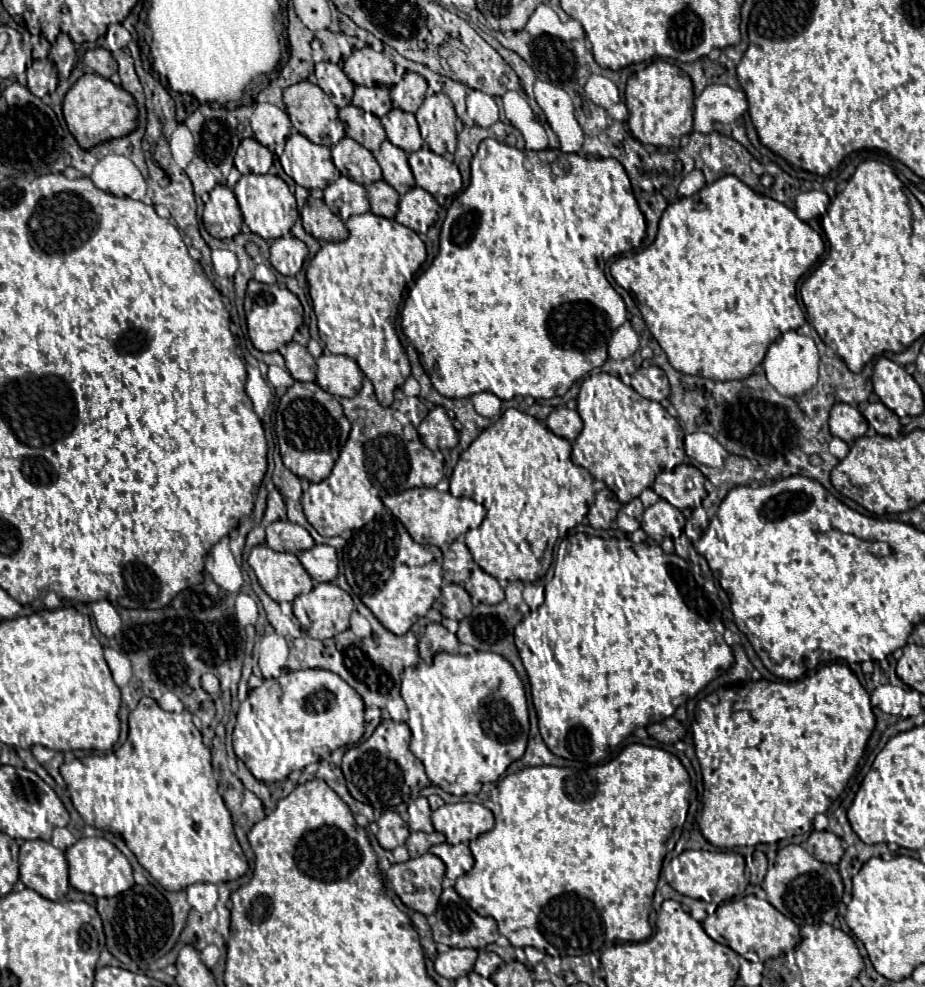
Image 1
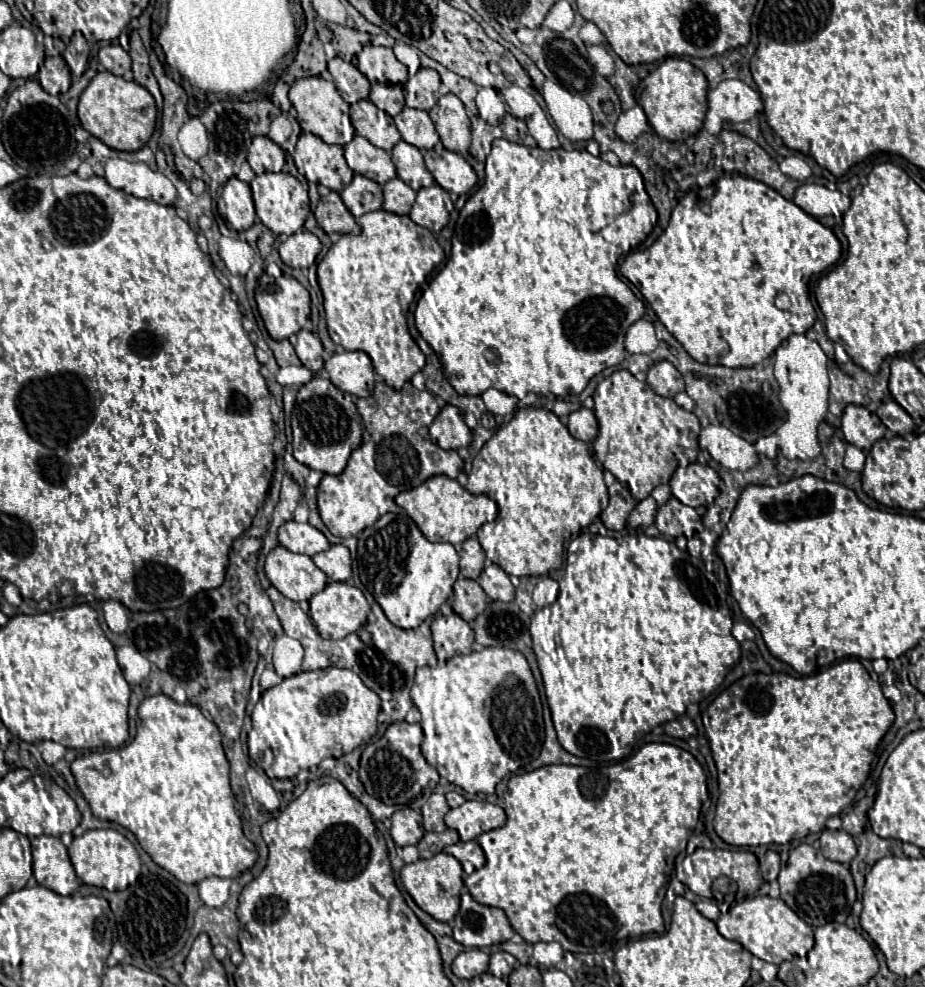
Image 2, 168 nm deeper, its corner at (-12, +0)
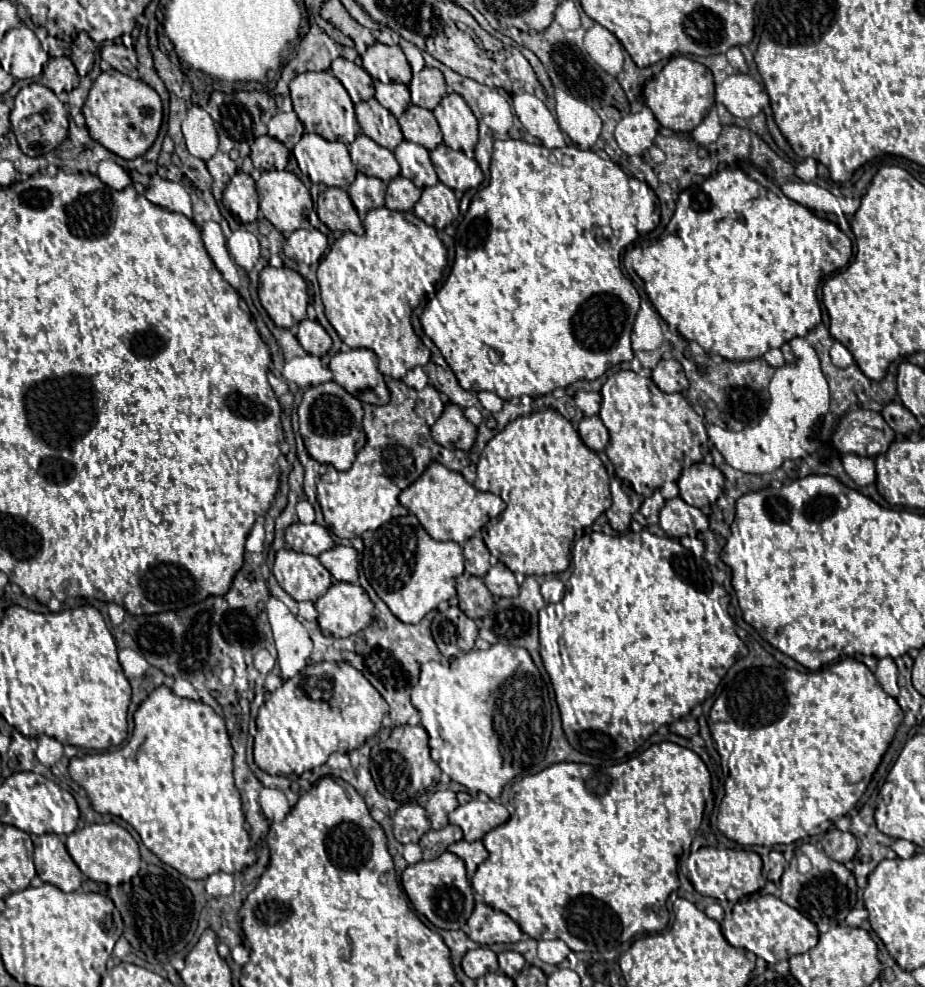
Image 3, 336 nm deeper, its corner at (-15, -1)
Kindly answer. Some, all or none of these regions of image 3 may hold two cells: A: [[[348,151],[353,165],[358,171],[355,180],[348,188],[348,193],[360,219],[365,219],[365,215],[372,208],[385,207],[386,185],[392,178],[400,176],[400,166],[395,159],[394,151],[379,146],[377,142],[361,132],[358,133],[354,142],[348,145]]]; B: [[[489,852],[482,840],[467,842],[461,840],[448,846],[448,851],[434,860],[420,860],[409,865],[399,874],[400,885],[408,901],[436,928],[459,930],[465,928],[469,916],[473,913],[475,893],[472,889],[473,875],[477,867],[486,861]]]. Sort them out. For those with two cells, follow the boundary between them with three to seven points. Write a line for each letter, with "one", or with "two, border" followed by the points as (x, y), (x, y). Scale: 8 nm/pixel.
A: two, border (358, 173), (378, 177), (386, 184)
B: two, border (448, 851), (454, 853), (464, 863), (465, 874), (470, 880)

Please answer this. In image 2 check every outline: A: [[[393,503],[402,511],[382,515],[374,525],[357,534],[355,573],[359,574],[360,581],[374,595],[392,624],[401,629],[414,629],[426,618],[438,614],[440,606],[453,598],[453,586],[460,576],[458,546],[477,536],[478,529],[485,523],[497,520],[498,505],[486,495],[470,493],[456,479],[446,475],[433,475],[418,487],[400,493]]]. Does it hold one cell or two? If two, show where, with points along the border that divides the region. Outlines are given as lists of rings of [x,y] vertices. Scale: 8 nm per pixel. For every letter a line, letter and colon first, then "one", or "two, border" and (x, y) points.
A: two, border (402, 511), (412, 519), (417, 528), (432, 542), (447, 541), (457, 547)

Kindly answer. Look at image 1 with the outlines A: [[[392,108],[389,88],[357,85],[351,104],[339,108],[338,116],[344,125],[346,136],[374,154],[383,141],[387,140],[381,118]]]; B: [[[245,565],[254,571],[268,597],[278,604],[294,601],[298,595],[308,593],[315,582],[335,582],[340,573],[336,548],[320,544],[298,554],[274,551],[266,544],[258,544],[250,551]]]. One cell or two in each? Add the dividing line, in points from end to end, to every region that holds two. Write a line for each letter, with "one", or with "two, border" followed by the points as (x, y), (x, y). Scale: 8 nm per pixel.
A: two, border (351, 104), (366, 111), (380, 118)
B: two, border (297, 554), (296, 556), (300, 564), (315, 581)

